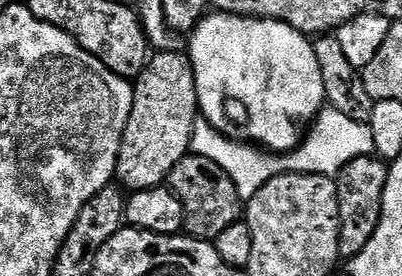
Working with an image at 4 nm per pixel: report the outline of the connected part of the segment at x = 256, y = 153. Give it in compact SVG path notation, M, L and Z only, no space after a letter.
M326 107L310 126L304 138L304 144L293 153L279 155L249 143L223 137L205 119L200 119L194 124L192 149L197 156L212 159L212 163L224 167L232 183L236 183L236 191L239 195L244 199L249 199L256 195L256 191L260 191L260 187L264 187L264 183L268 183L274 177L279 177L281 173L315 173L334 177L342 172L344 166L352 163L352 159L371 156L374 153L374 140L367 122L348 119L348 115L340 115L340 111Z

